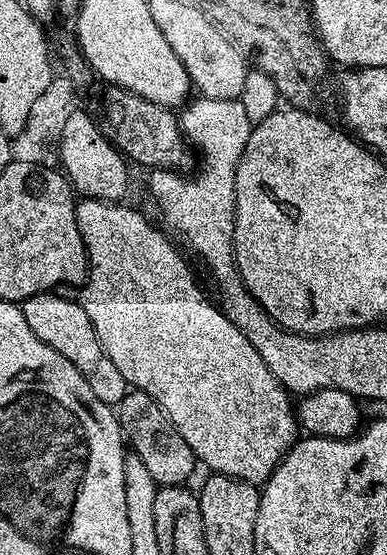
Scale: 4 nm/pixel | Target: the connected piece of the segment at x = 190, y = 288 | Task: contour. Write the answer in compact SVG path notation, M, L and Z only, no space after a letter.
M81 198L76 201L77 225L87 253L87 279L84 281L84 283L86 282L85 289L82 290L81 296L79 295L79 303L83 306L83 310L87 310L87 318L91 318L91 326L95 326L95 334L99 338L103 350L107 350L107 358L111 358L111 362L115 362L119 374L123 374L123 378L134 389L147 393L165 411L167 418L175 426L175 430L179 430L183 442L187 442L187 446L191 446L194 457L200 463L202 460L214 473L223 476L238 476L241 480L248 481L249 484L264 485L265 481L269 479L269 475L280 464L282 457L288 453L290 448L294 447L299 436L295 408L291 400L289 404L290 393L274 378L271 370L267 370L263 358L259 358L259 350L255 350L255 346L251 346L251 342L247 342L247 338L243 338L240 330L225 317L225 313L214 301L212 304L205 297L205 292L197 285L192 270L185 265L184 258L177 253L178 245L160 227L157 229L143 213L136 212L135 209L128 208L127 205L128 203L125 202L110 202L94 198Z

